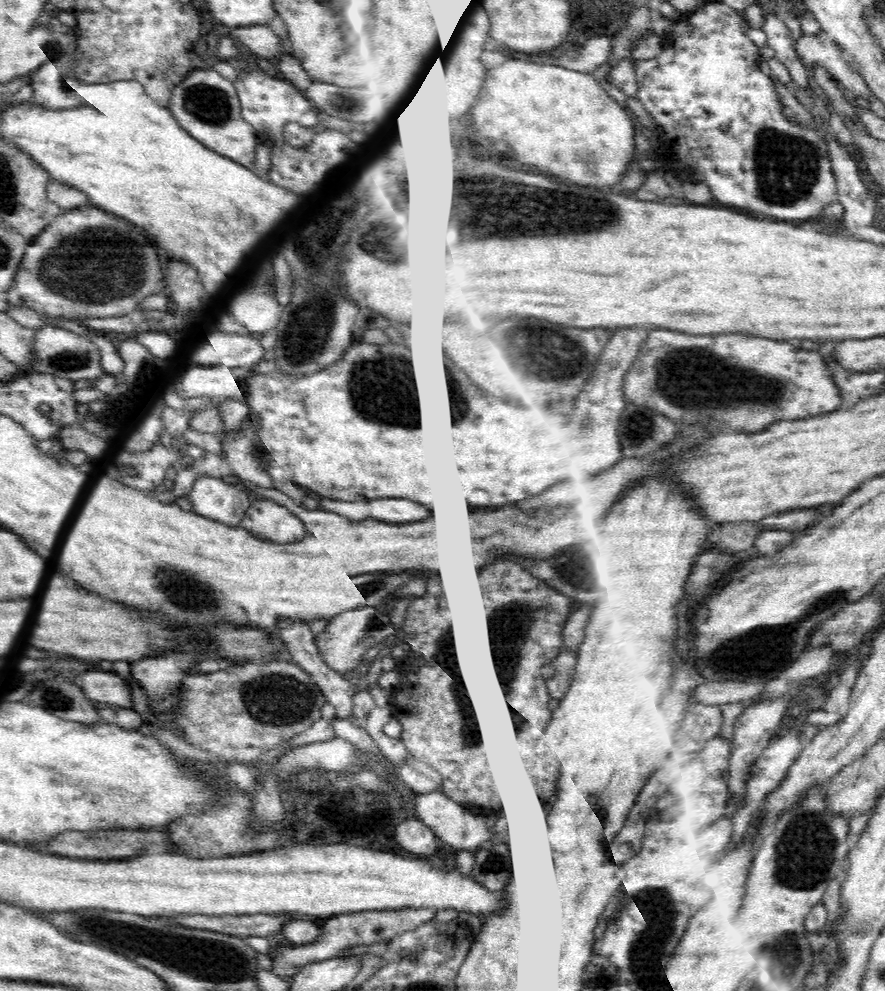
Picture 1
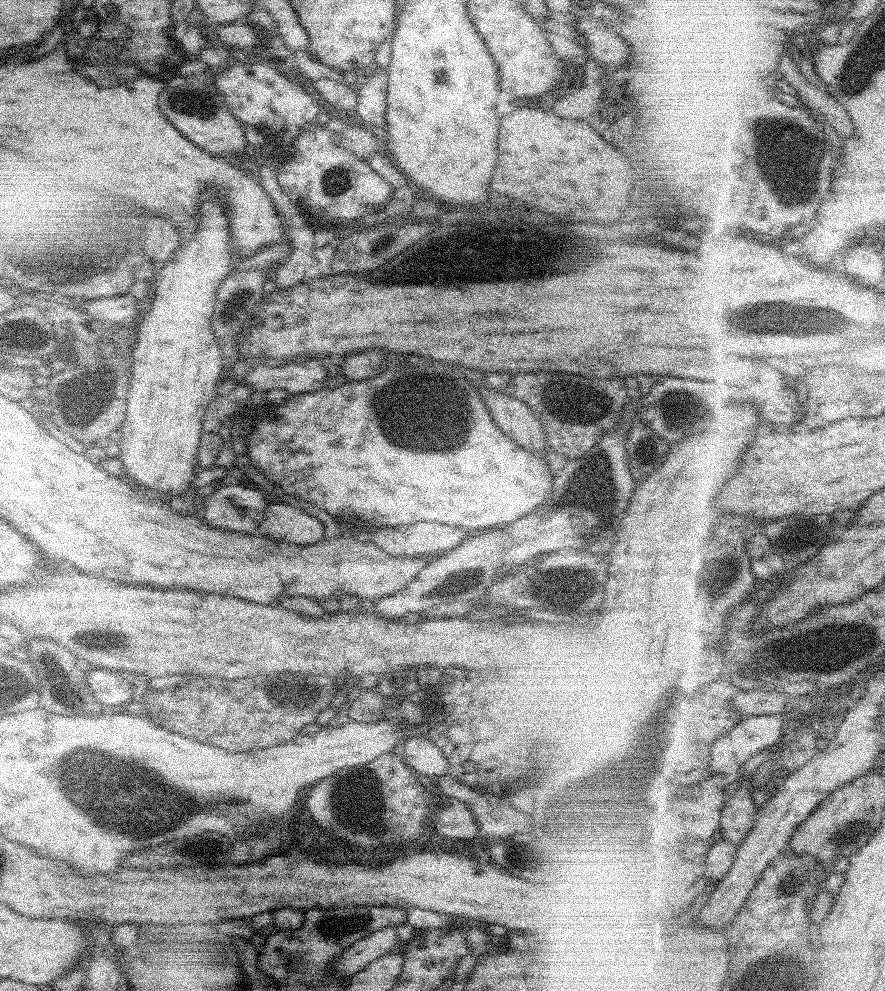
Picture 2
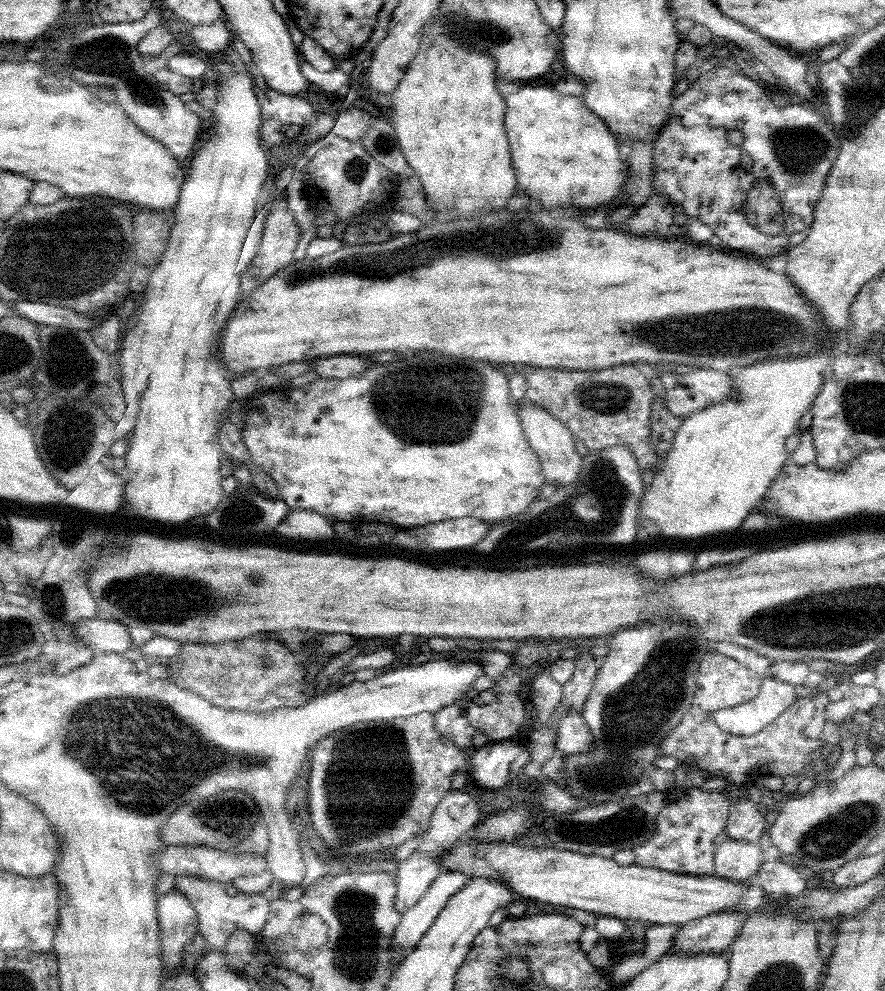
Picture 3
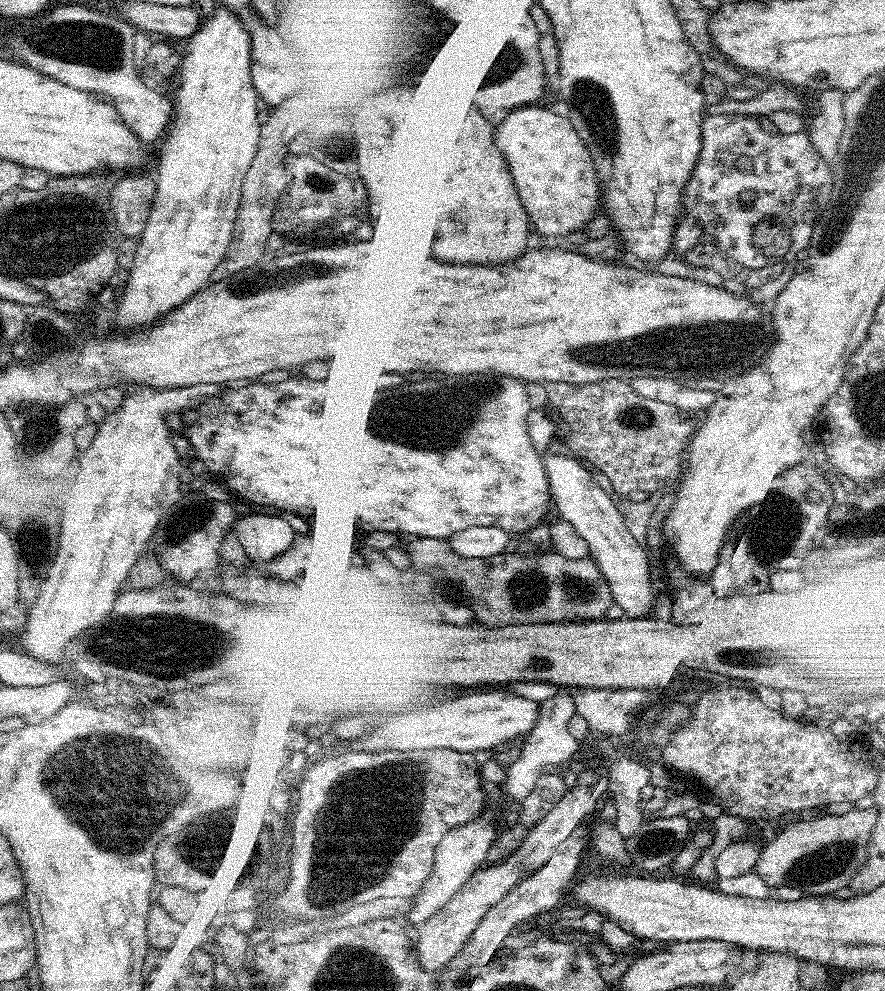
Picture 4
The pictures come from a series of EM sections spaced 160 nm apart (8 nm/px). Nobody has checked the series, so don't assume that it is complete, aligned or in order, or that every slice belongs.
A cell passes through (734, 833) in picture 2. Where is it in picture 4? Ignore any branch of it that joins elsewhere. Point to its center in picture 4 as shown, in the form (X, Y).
(740, 858)

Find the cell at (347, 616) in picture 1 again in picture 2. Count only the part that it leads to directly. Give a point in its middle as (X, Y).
(590, 494)

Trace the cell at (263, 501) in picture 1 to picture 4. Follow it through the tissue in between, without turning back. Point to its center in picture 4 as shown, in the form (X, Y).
(262, 536)

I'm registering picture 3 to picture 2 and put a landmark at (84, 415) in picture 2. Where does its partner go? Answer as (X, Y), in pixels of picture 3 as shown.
(74, 437)

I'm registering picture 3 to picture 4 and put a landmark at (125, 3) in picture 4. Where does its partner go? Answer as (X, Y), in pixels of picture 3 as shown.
(138, 15)

